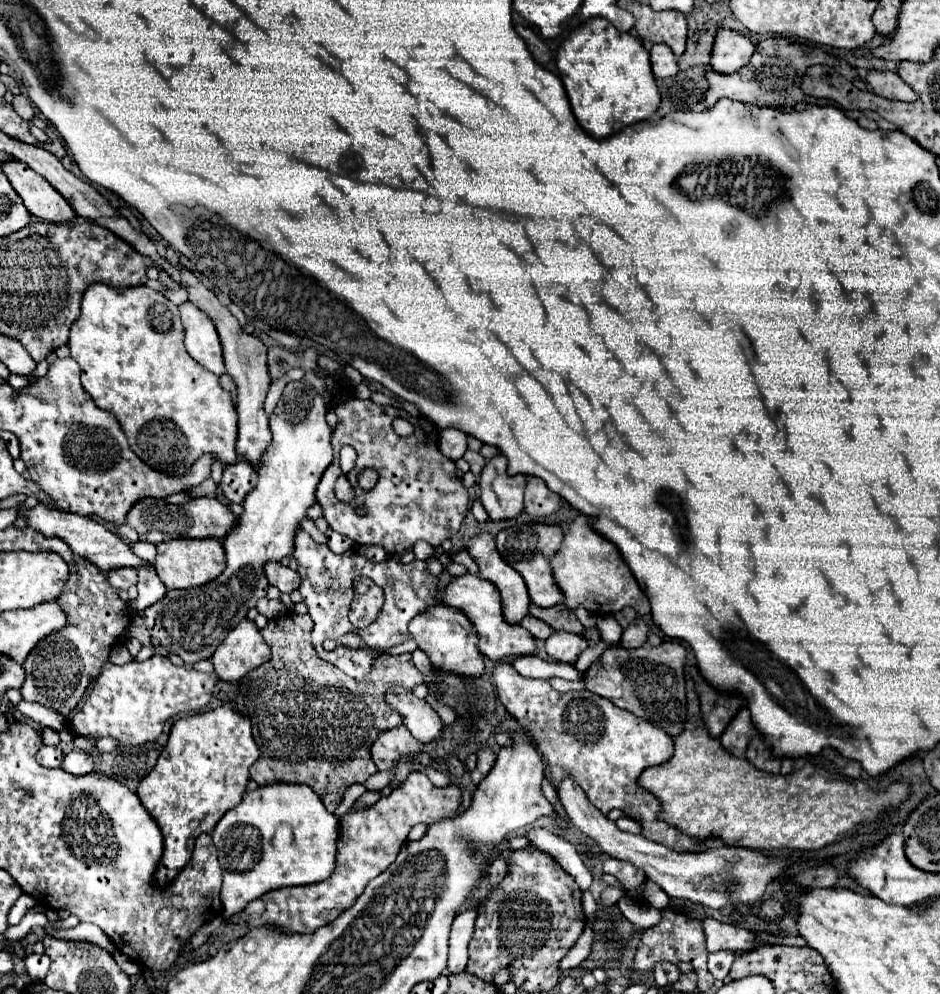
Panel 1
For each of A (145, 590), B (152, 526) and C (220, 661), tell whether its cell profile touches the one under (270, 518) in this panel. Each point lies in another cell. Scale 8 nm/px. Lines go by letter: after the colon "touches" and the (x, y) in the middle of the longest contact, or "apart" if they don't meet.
A: touches (154, 602)
B: touches (230, 528)
C: touches (226, 636)

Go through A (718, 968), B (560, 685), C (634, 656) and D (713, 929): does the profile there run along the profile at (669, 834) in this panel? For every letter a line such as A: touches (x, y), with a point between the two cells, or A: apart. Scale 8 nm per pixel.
A: apart
B: touches (561, 691)
C: touches (630, 712)
D: apart

